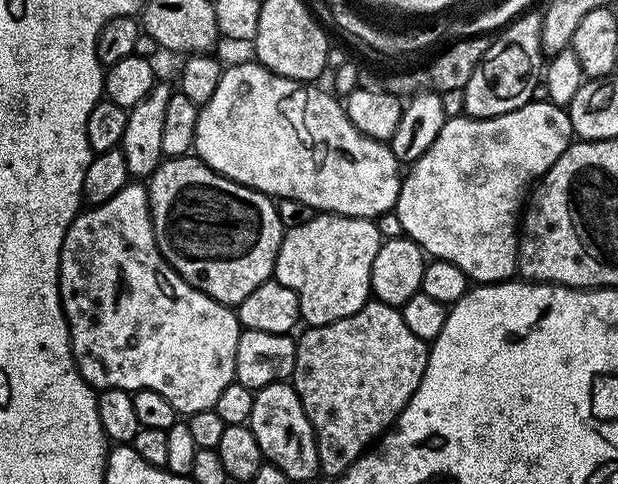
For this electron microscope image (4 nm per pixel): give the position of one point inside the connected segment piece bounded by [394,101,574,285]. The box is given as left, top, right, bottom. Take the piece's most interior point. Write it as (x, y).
(460, 202)

